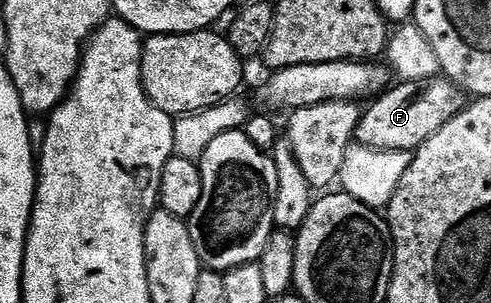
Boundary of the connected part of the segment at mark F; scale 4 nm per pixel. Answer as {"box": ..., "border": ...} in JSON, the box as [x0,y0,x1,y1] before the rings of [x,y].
{"box":[355,74,466,152],"border":[[[438,74],[431,80],[405,80],[398,88],[393,86],[382,92],[369,104],[373,104],[369,109],[366,107],[362,111],[355,133],[356,143],[378,148],[380,152],[413,152],[427,142],[431,134],[451,122],[451,118],[458,116],[466,103],[466,93],[452,80],[445,79],[444,75]]]}

